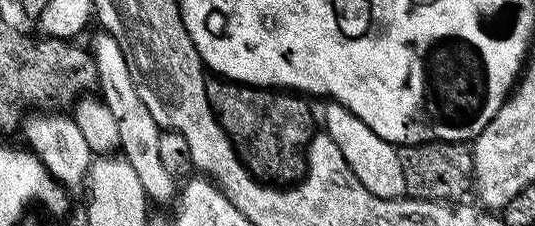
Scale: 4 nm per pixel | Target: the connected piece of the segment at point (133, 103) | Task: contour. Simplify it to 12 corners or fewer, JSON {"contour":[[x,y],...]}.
{"contour":[[93,39],[97,87],[119,129],[119,151],[146,200],[174,202],[161,164],[162,128],[131,81],[123,49]]}

